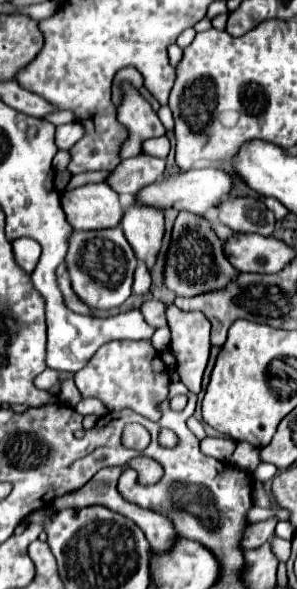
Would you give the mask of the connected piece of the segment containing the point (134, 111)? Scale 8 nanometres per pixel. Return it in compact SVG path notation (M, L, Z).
M121 83L121 103L117 107L117 119L129 129L129 139L121 147L121 157L135 157L141 153L141 143L151 137L165 135L165 127L149 101L131 83Z

